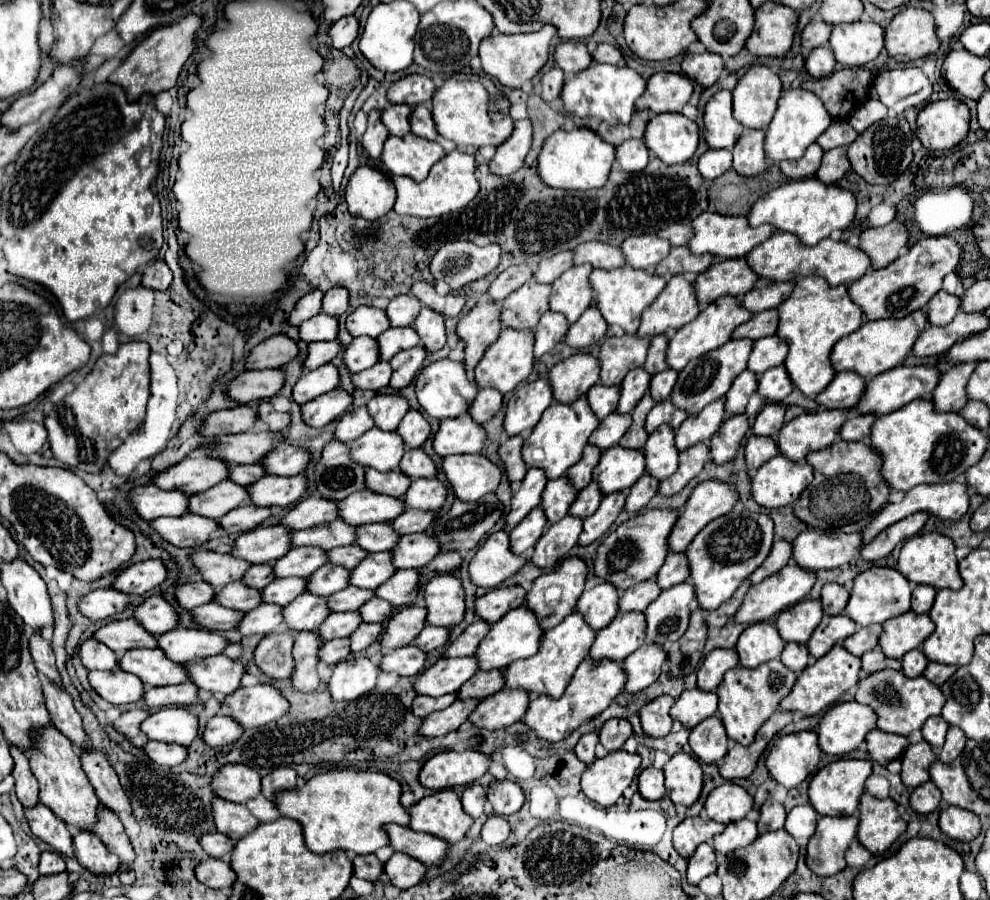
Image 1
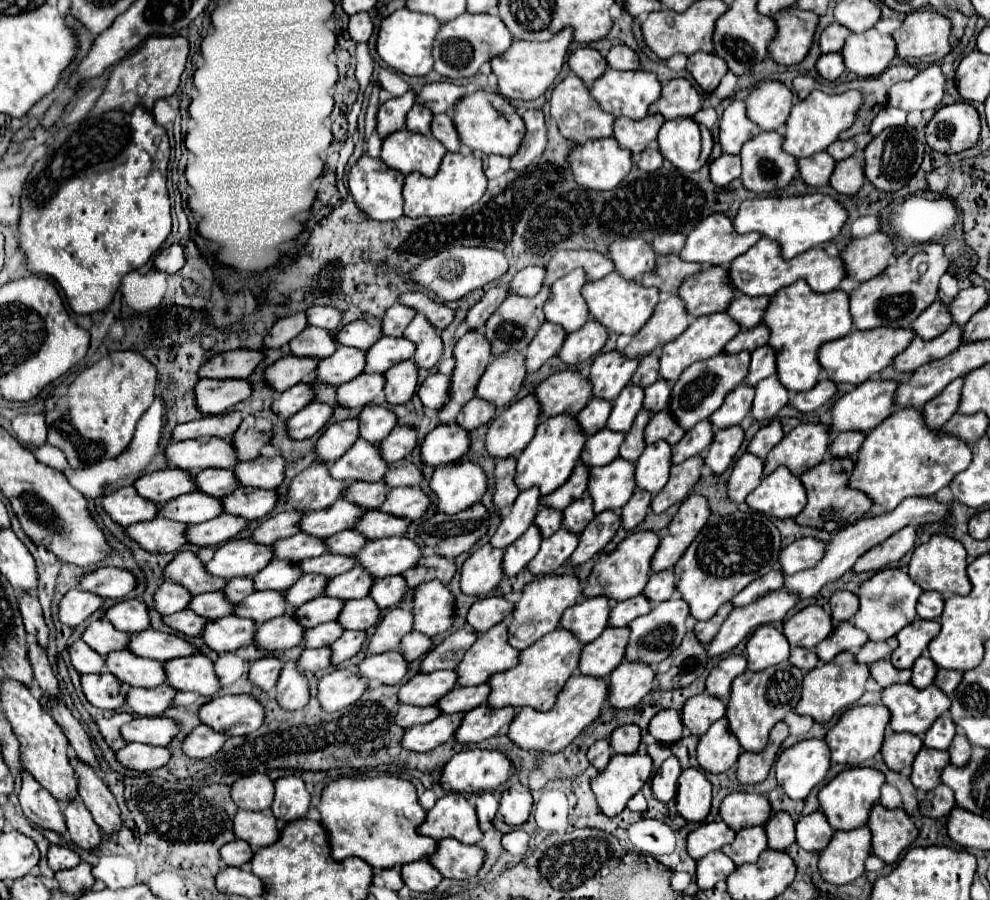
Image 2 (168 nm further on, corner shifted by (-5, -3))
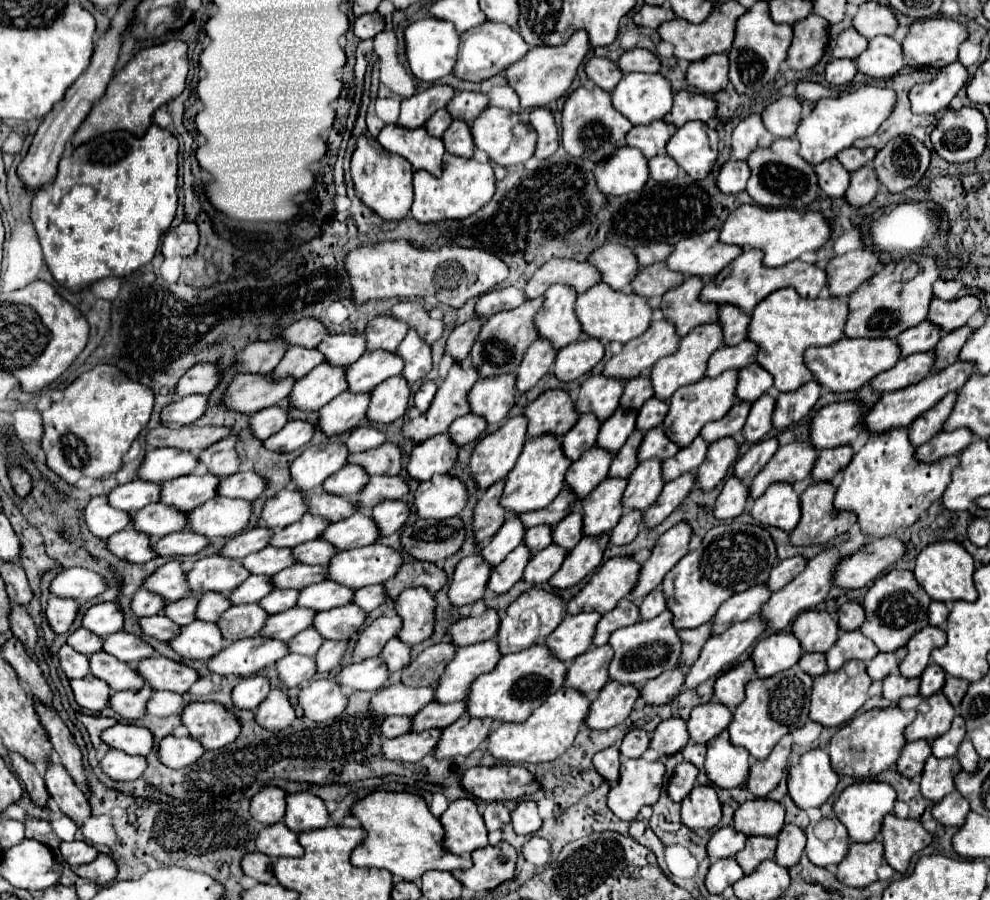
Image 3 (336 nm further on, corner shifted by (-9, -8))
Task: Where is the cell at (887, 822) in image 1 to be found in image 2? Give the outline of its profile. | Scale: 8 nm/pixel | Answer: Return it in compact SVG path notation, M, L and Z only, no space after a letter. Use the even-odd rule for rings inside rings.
M879 803L871 809L867 825L873 833L873 853L889 865L895 865L901 851L917 837L917 827L903 809L885 809Z

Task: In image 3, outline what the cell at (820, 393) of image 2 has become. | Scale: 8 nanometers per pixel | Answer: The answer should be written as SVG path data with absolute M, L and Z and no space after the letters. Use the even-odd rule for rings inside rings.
M805 382L795 392L785 392L777 396L777 406L773 410L773 428L783 430L795 422L799 422L803 416L811 412L817 398L821 394L821 386L817 382Z

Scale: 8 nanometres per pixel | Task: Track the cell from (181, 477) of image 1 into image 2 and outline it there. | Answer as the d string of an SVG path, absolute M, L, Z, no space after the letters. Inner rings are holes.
M177 467L147 473L147 475L139 477L133 483L133 487L137 489L137 493L141 497L145 497L153 503L167 503L173 497L199 491L197 483L193 481L193 473L185 471L185 469L177 469Z

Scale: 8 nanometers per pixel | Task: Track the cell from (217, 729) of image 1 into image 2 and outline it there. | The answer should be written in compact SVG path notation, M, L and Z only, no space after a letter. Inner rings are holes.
M199 725L183 743L185 755L193 759L205 759L215 755L225 743L225 733L217 733L215 729L209 729L209 725Z

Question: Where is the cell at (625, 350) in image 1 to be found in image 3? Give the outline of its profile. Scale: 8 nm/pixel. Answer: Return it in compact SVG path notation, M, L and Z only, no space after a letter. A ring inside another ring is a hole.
M601 374L587 378L581 384L579 398L575 400L575 410L577 414L591 412L597 416L599 422L605 422L617 408L619 408L619 398L623 394L623 382L617 378L605 378Z

